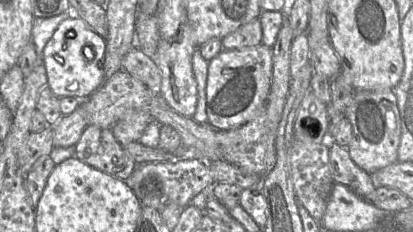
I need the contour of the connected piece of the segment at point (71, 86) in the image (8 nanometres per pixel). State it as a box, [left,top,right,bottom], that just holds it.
[42,16,106,100]

